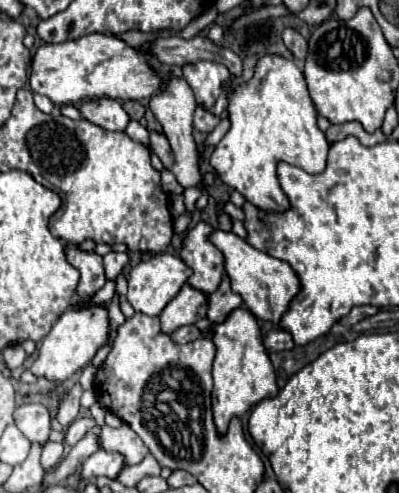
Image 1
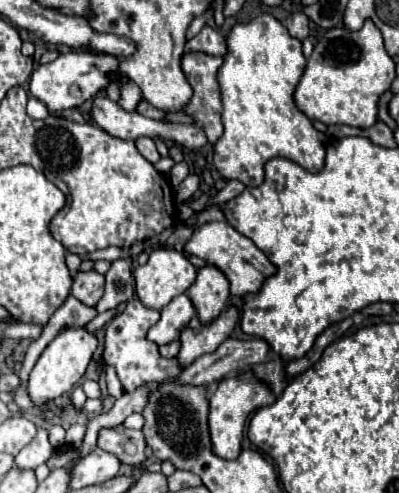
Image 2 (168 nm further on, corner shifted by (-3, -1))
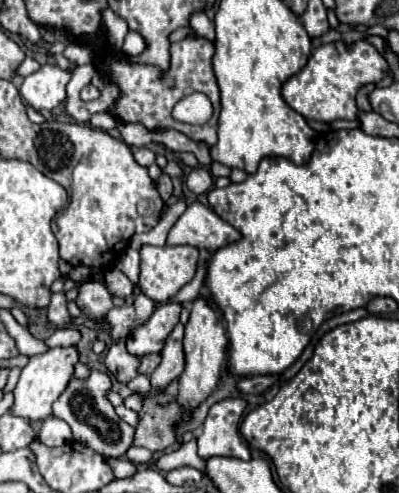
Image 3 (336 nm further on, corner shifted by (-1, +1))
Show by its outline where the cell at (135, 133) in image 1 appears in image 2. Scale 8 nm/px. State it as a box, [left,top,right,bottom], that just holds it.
[137,137,159,163]

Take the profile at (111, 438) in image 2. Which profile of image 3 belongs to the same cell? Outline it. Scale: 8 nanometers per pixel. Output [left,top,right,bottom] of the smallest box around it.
[53,369,135,457]

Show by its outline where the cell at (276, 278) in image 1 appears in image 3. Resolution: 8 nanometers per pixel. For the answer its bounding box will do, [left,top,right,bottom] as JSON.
[167,201,241,253]

